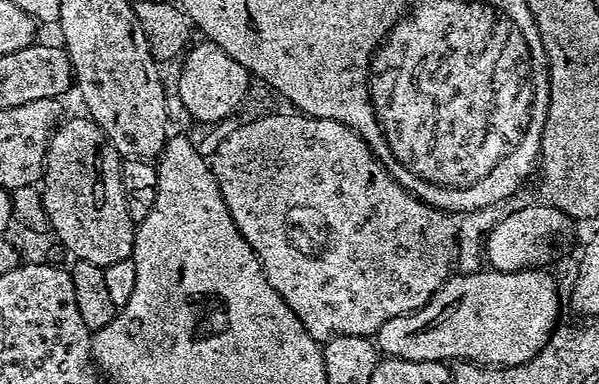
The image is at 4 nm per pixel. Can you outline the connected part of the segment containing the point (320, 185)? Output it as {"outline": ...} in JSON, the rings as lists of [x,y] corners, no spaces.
{"outline":[[[290,112],[291,114],[267,114],[264,118],[255,118],[244,126],[239,126],[215,150],[215,158],[210,159],[211,170],[215,173],[217,184],[221,188],[221,196],[229,208],[229,216],[233,216],[233,224],[245,236],[249,248],[259,258],[265,276],[273,288],[293,308],[297,320],[305,324],[305,332],[313,336],[315,341],[326,344],[329,339],[341,336],[361,336],[371,338],[379,331],[381,324],[393,320],[395,316],[405,316],[420,308],[430,300],[452,277],[453,267],[457,262],[457,239],[459,228],[456,219],[446,210],[434,210],[419,198],[414,198],[388,170],[373,156],[373,152],[361,140],[357,132],[353,132],[345,124],[324,118],[310,118],[307,114]]]}

